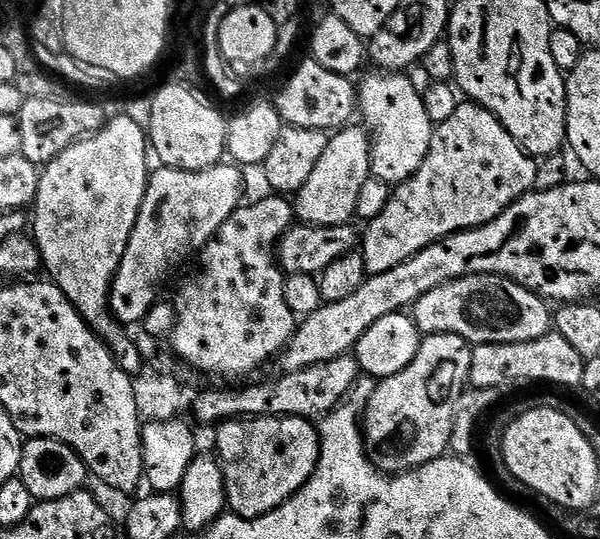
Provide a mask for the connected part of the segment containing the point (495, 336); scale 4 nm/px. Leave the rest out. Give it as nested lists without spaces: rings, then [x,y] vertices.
[[[469,275],[449,279],[424,293],[412,307],[412,318],[423,336],[459,335],[471,345],[523,343],[551,334],[552,311],[547,300],[505,275]]]

